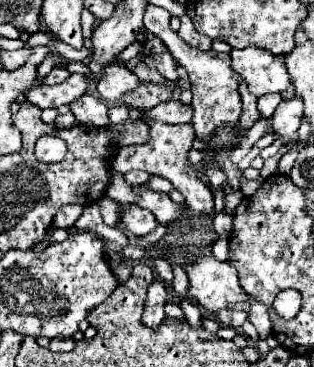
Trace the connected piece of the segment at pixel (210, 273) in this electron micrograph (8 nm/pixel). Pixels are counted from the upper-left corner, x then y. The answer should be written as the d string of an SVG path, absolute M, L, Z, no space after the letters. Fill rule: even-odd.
M211 255L185 263L183 267L189 277L189 295L201 311L217 313L219 309L247 301L239 285L239 273L229 261L217 261Z

